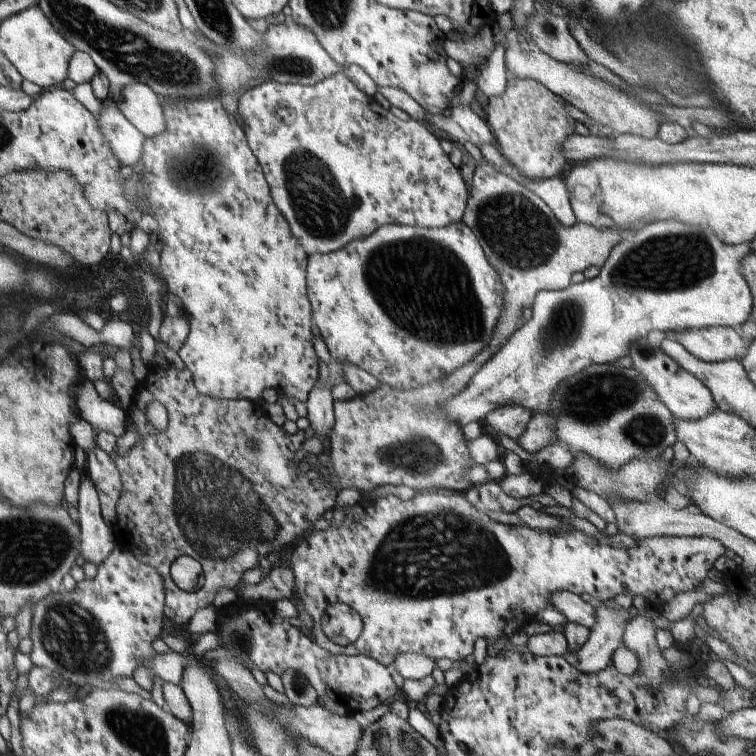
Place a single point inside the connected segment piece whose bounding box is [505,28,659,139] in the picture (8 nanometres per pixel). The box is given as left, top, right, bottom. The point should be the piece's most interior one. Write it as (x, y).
(617, 112)

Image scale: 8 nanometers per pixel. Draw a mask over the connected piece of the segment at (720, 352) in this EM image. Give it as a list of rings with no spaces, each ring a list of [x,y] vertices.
[[[708,327],[697,331],[666,333],[668,338],[683,344],[693,355],[708,362],[742,360],[750,342],[732,327]]]

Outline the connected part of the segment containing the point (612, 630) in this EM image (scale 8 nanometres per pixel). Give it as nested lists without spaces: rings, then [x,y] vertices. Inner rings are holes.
[[[601,603],[595,607],[595,625],[589,630],[588,640],[577,652],[578,670],[595,673],[607,667],[614,651],[624,647],[625,630],[629,625],[628,611]]]

